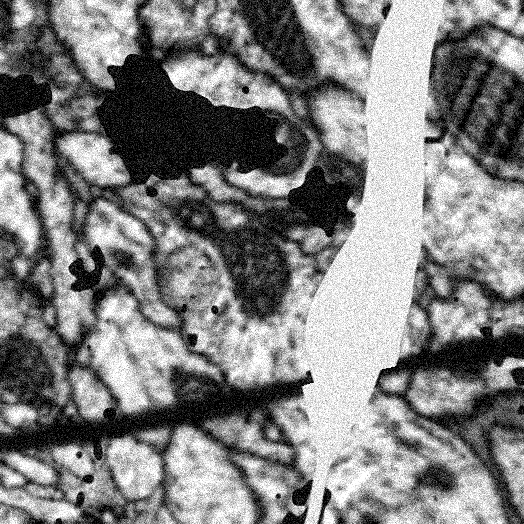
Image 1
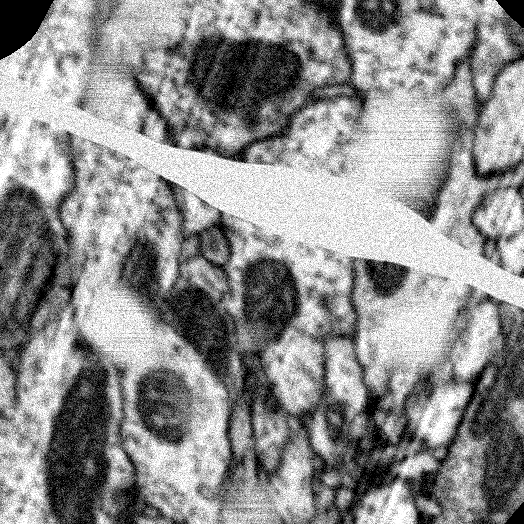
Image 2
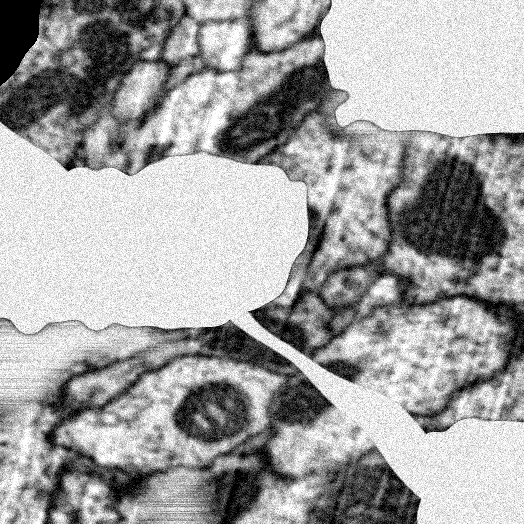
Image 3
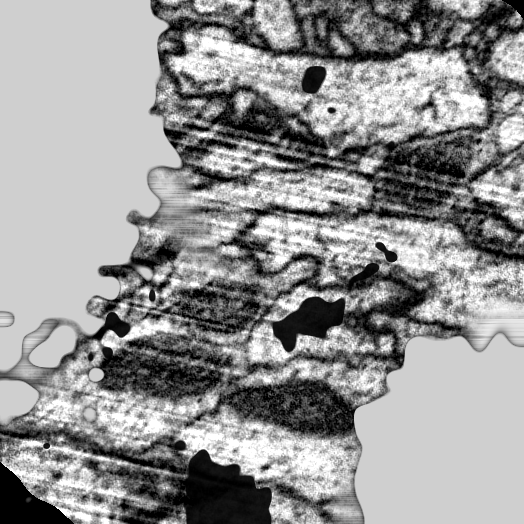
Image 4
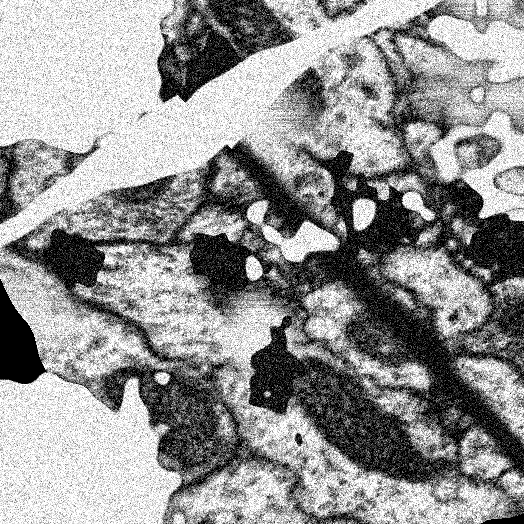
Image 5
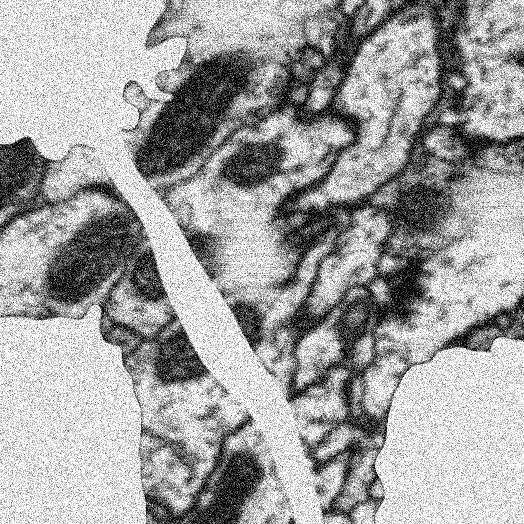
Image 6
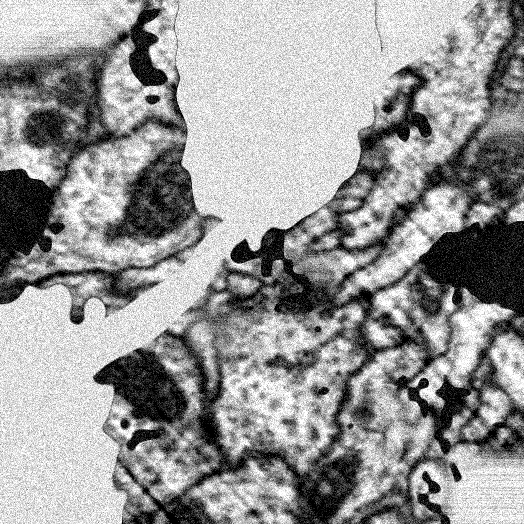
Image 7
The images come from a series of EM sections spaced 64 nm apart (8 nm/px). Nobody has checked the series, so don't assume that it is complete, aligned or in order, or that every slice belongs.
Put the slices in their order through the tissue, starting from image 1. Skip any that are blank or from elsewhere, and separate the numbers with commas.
1, 3, 2, 5, 6, 7, 4

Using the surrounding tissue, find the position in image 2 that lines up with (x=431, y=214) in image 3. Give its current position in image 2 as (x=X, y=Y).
(x=254, y=106)

